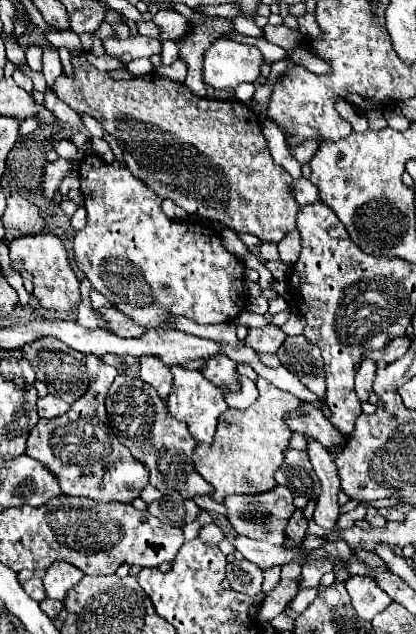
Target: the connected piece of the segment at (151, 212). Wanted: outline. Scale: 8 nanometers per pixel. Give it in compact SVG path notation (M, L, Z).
M97 155L83 157L79 179L85 197L87 225L75 233L75 261L79 271L85 273L85 279L91 281L91 287L103 293L113 307L145 329L167 329L169 315L183 315L195 323L225 323L233 321L245 309L243 263L223 249L219 235L211 227L167 219L161 209L161 199L117 161L107 165Z

